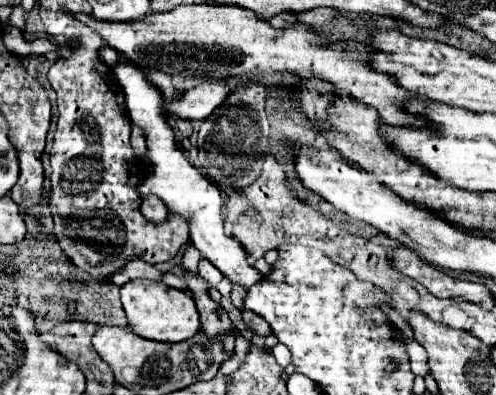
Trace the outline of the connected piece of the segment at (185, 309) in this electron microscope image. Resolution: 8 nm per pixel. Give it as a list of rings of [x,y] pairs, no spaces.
[[[134,279],[121,285],[121,303],[127,313],[129,327],[135,335],[153,339],[179,343],[191,339],[199,331],[199,313],[195,309],[195,301],[187,291],[173,289],[162,281]]]

